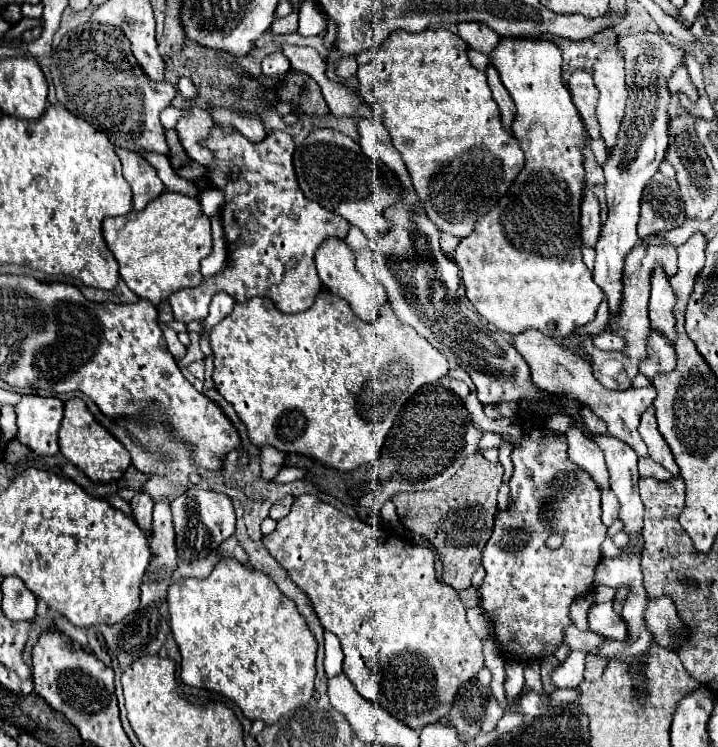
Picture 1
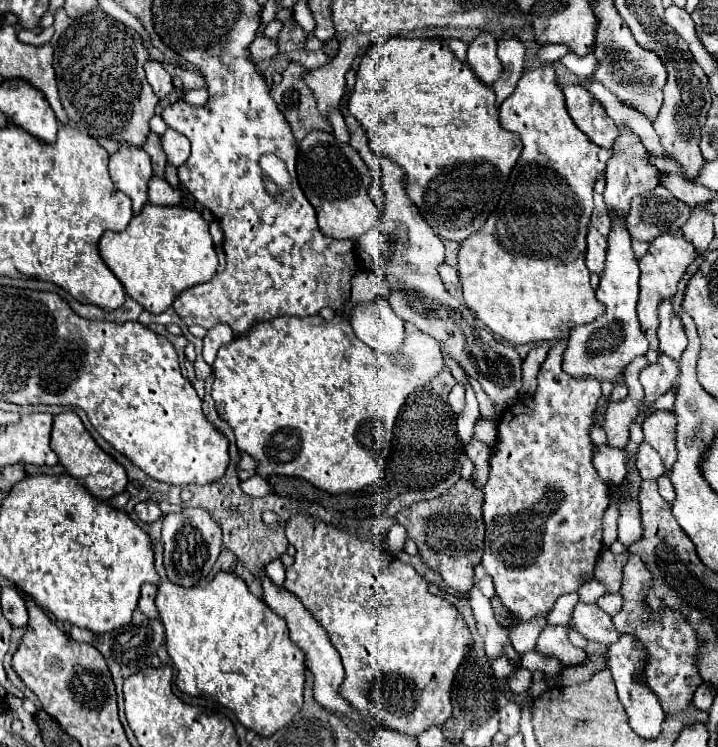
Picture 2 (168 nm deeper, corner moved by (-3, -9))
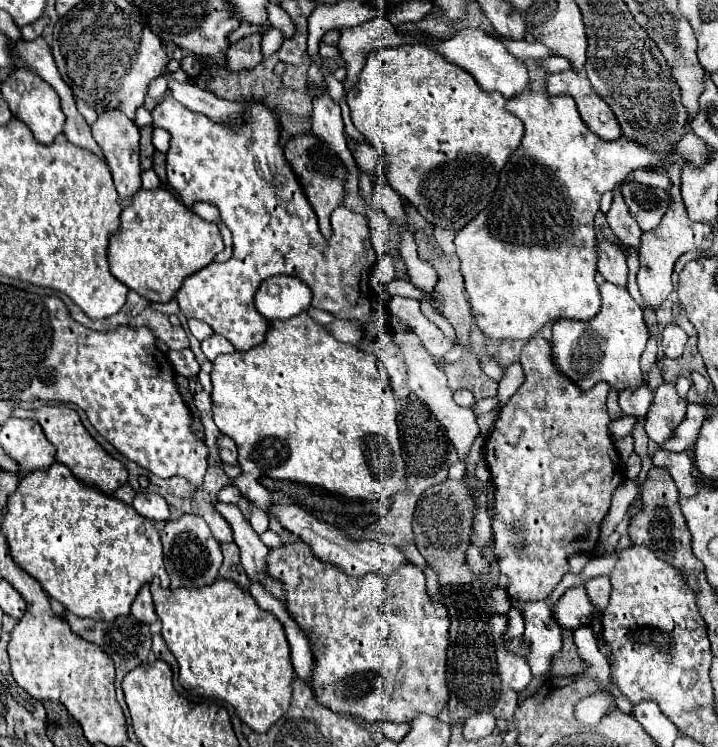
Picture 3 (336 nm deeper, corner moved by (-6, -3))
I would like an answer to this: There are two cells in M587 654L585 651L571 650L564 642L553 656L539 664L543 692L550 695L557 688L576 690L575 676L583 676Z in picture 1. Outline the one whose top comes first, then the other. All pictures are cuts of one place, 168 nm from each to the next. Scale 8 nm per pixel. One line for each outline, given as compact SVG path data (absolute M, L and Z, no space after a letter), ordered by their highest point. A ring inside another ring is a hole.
M564 642L559 647L559 650L557 650L557 652L553 654L553 656L546 658L543 662L539 664L539 672L542 680L541 682L543 686L543 692L546 695L550 695L552 692L554 692L554 690L557 689L557 686L555 686L554 683L551 681L550 674L568 658L568 654L571 652L570 650L571 649L568 644Z
M570 650L568 658L552 671L551 681L558 689L575 689L575 676L583 676L583 664L588 654L585 651Z

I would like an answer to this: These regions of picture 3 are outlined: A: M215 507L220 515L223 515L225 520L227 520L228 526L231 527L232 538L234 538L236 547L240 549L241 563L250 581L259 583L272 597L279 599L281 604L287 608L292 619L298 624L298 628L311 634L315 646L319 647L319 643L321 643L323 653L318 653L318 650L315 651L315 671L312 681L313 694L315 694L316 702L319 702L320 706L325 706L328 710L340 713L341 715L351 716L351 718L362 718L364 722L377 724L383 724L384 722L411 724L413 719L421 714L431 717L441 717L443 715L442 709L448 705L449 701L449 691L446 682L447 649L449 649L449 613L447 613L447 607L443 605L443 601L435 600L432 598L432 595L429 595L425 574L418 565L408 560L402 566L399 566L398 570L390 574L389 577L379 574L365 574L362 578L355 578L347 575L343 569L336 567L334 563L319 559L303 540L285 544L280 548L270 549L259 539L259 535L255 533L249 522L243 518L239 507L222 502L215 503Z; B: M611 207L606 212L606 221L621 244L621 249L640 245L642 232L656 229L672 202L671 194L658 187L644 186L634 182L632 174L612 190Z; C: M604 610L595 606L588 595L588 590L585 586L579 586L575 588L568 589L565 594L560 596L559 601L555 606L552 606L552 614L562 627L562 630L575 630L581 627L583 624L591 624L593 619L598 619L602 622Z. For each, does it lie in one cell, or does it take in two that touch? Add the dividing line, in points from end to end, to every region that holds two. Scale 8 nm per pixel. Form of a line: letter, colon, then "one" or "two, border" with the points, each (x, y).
A: two, border (270, 549), (265, 562), (266, 570), (283, 585), (285, 606)
B: two, border (633, 182), (626, 182), (621, 187), (621, 191), (627, 209), (642, 231)
C: one

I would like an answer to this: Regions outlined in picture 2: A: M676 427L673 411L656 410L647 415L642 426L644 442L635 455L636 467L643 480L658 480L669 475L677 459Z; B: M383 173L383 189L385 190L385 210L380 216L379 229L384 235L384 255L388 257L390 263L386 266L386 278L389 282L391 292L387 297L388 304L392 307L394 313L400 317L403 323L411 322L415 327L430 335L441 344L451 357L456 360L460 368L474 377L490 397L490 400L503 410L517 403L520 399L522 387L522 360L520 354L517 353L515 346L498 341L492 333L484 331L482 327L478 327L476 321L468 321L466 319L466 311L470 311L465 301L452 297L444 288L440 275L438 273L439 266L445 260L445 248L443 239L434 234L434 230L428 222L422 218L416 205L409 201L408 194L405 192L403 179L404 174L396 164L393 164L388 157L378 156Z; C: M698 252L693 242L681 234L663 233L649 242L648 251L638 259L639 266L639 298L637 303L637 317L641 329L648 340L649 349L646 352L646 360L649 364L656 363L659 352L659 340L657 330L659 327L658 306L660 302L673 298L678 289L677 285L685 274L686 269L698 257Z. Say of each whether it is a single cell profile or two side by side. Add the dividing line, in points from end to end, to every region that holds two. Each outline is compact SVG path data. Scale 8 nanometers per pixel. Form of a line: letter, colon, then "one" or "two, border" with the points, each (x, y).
A: two, border (644, 442), (657, 452), (668, 470)
B: one
C: one

